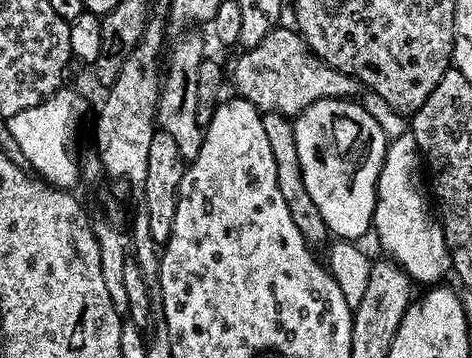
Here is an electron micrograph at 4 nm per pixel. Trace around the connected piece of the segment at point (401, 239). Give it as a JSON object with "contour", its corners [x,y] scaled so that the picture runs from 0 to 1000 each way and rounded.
{"contour":[[[869,363],[824,394],[797,517],[794,592],[788,598],[790,645],[807,693],[828,729],[864,768],[875,791],[915,799],[956,757],[958,729],[943,679],[941,634],[911,598],[913,567],[894,542],[898,506],[896,439]]]}

